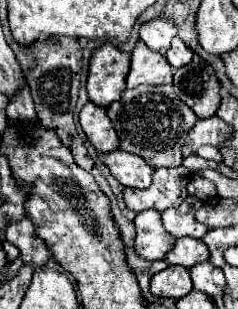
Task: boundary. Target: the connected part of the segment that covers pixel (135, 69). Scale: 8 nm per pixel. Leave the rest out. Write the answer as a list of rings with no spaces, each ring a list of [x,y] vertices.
[[[139,41],[131,53],[131,71],[127,75],[127,87],[137,85],[163,85],[173,81],[173,69],[159,51],[151,51],[143,41]]]

